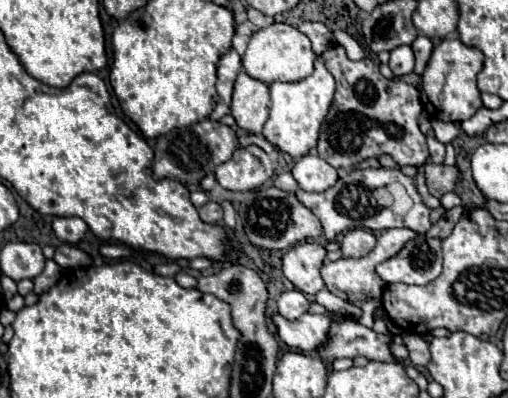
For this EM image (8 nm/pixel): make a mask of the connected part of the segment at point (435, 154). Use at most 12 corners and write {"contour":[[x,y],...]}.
{"contour":[[428,136],[430,160],[442,164],[446,146],[434,136]]}

